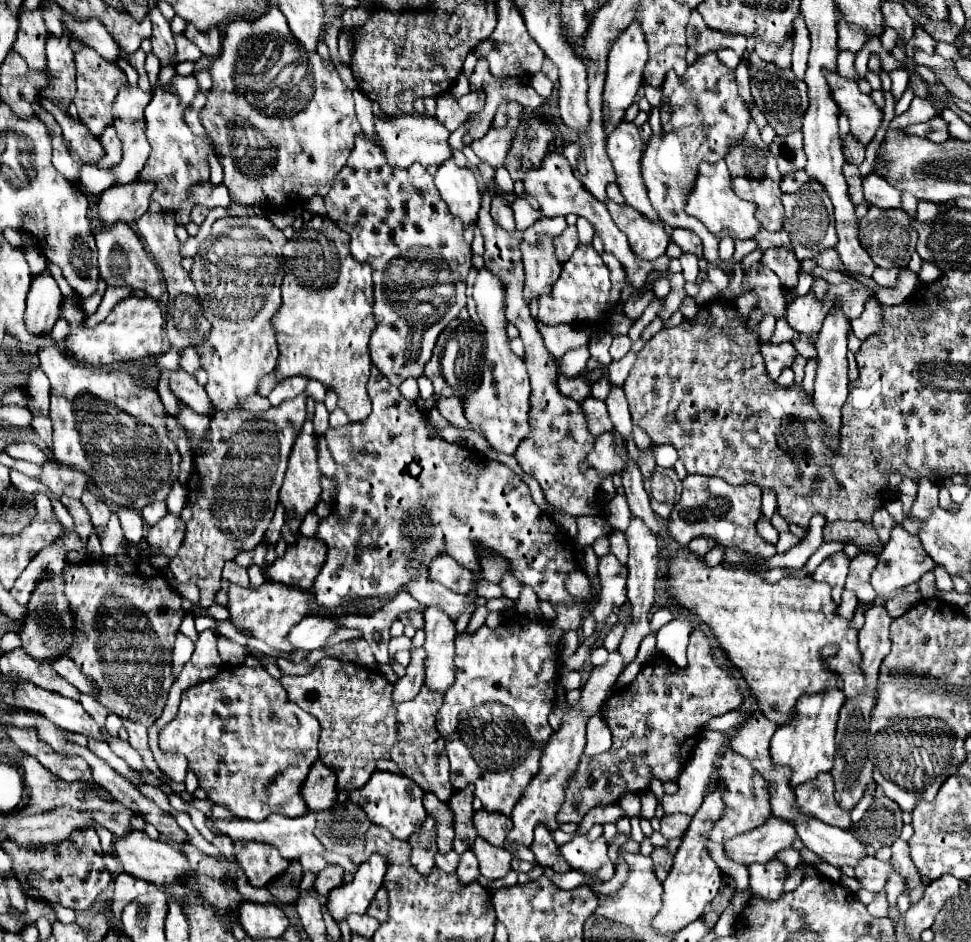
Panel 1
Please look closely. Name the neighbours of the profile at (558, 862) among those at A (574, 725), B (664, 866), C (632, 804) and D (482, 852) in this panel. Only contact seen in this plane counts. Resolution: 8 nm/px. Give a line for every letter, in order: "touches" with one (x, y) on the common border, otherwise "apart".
A: touches (534, 829)
B: apart
C: apart
D: apart

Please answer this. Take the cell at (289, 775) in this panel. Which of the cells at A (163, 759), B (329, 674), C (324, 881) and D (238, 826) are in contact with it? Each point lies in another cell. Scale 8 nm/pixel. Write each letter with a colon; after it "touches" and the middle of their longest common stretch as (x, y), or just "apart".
A: touches (172, 751)
B: touches (304, 710)
C: apart
D: touches (271, 814)

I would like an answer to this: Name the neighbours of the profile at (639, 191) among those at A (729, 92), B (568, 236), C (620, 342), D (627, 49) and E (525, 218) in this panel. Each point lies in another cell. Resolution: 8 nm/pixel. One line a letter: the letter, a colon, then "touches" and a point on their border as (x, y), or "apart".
A: touches (646, 187)
B: apart
C: apart
D: touches (614, 128)
E: apart

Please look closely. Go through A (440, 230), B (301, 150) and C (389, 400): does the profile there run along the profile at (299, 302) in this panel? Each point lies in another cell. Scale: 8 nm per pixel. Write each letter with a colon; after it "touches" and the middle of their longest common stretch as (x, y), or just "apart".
A: touches (371, 307)
B: apart
C: touches (369, 398)

